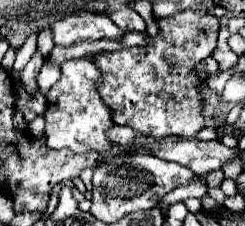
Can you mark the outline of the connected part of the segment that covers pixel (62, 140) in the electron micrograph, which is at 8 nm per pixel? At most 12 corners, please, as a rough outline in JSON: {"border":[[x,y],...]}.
{"border":[[91,56],[67,60],[47,94],[49,148],[109,154],[113,110]]}

